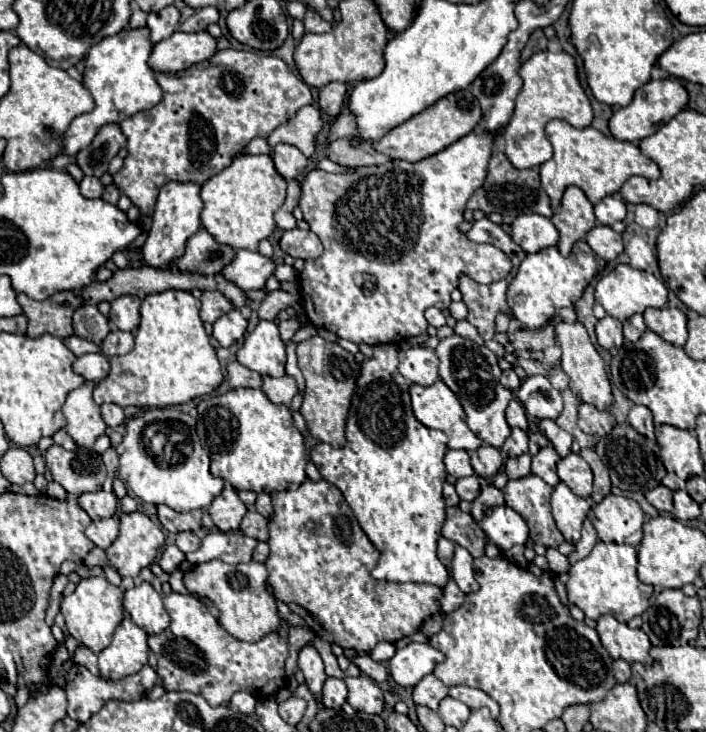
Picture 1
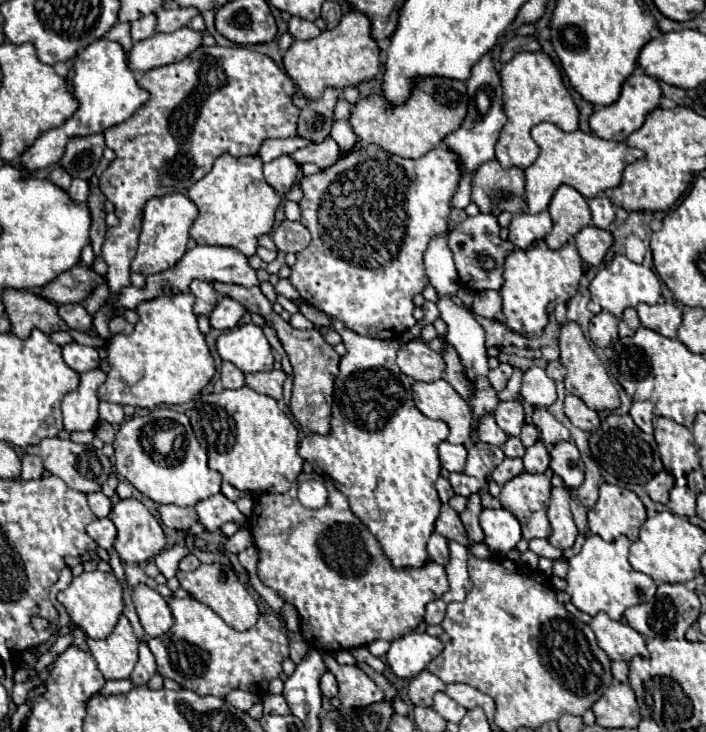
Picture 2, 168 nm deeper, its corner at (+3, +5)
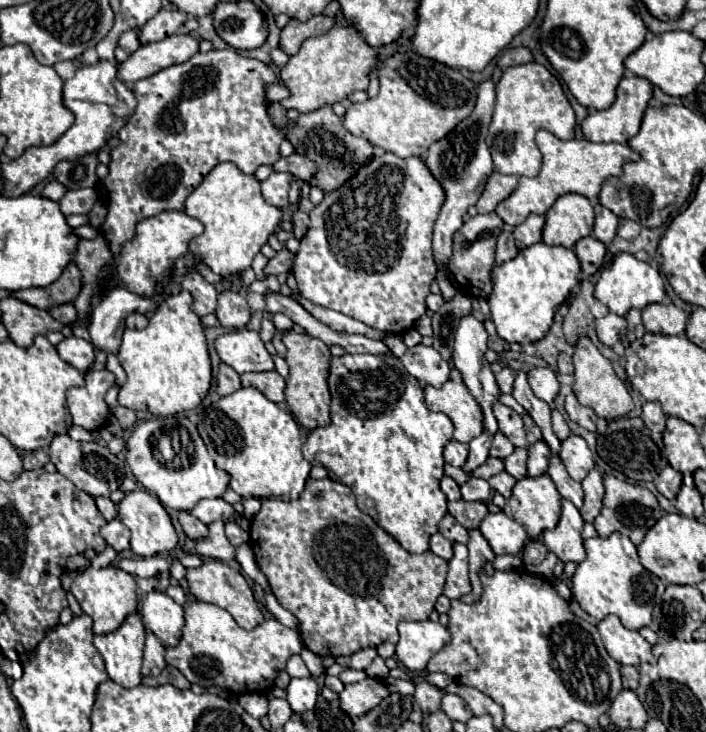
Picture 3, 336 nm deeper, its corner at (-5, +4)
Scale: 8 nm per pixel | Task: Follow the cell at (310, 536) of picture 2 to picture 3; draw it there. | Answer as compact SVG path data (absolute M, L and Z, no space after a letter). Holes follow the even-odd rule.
M308 479L308 491L304 491L296 503L284 503L280 499L262 499L260 503L262 503L260 511L250 521L250 545L254 549L254 555L260 561L260 569L266 575L274 597L278 599L278 603L284 609L288 609L298 619L300 639L302 639L304 647L308 647L312 653L316 653L320 657L328 657L328 655L338 657L338 655L352 655L352 653L356 653L356 651L360 651L364 647L378 647L384 641L396 643L398 641L396 625L400 621L424 621L434 611L434 603L442 595L442 587L444 587L444 581L446 581L448 561L440 559L432 551L426 551L426 553L420 553L420 555L412 555L406 549L402 549L400 543L392 535L388 535L384 529L380 529L370 515L362 513L356 507L356 499L354 499L350 487L346 487L344 483L338 483L338 481L332 481L332 479L320 479L320 481Z

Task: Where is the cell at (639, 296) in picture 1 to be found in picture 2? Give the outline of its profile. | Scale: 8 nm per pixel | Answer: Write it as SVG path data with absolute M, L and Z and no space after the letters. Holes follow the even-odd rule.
M616 254L616 256L612 258L612 262L606 264L606 266L596 274L596 278L590 282L590 294L592 294L594 300L600 302L602 310L606 310L606 312L610 312L610 314L614 314L614 316L620 318L622 312L624 312L628 306L636 308L636 306L642 304L642 302L646 302L646 304L656 304L656 302L660 300L660 280L658 280L658 276L656 276L650 268L646 268L646 266L642 266L642 264L636 264L636 262L628 260L626 256Z

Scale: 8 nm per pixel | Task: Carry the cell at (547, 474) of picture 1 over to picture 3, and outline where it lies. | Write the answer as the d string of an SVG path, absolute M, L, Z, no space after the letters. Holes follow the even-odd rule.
M538 441L528 447L528 477L540 477L546 473L550 461L550 449L544 441Z

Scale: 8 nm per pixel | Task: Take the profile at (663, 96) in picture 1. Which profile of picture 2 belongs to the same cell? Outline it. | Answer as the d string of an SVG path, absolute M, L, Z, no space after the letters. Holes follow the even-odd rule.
M634 72L632 76L626 78L626 82L622 84L622 94L620 98L610 104L610 106L600 106L596 108L596 112L592 114L590 118L590 128L596 136L600 138L606 138L606 140L618 140L618 142L626 142L626 138L636 132L642 124L644 124L644 118L660 108L660 100L662 100L662 88L660 88L660 82L648 74L642 74L642 72Z

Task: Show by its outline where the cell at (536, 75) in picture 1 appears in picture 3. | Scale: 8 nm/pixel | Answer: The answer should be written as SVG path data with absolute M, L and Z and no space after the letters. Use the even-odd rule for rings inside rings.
M526 63L508 67L496 85L496 103L486 139L494 169L502 175L536 177L542 163L542 155L534 143L536 131L546 129L558 139L572 139L574 125L576 117L562 91L562 85L544 65Z

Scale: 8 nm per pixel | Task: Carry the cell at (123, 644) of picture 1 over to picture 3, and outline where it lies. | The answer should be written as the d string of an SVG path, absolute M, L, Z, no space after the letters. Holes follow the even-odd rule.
M130 613L124 623L106 635L94 635L92 643L104 659L110 679L126 689L142 681L142 651L144 651L144 625L138 613Z

